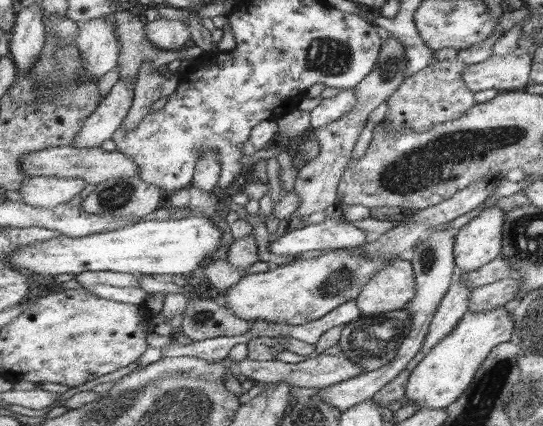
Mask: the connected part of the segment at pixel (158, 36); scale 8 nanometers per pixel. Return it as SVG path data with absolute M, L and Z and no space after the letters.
M161 17L145 23L145 35L154 47L166 51L179 50L191 40L191 32L182 21Z

